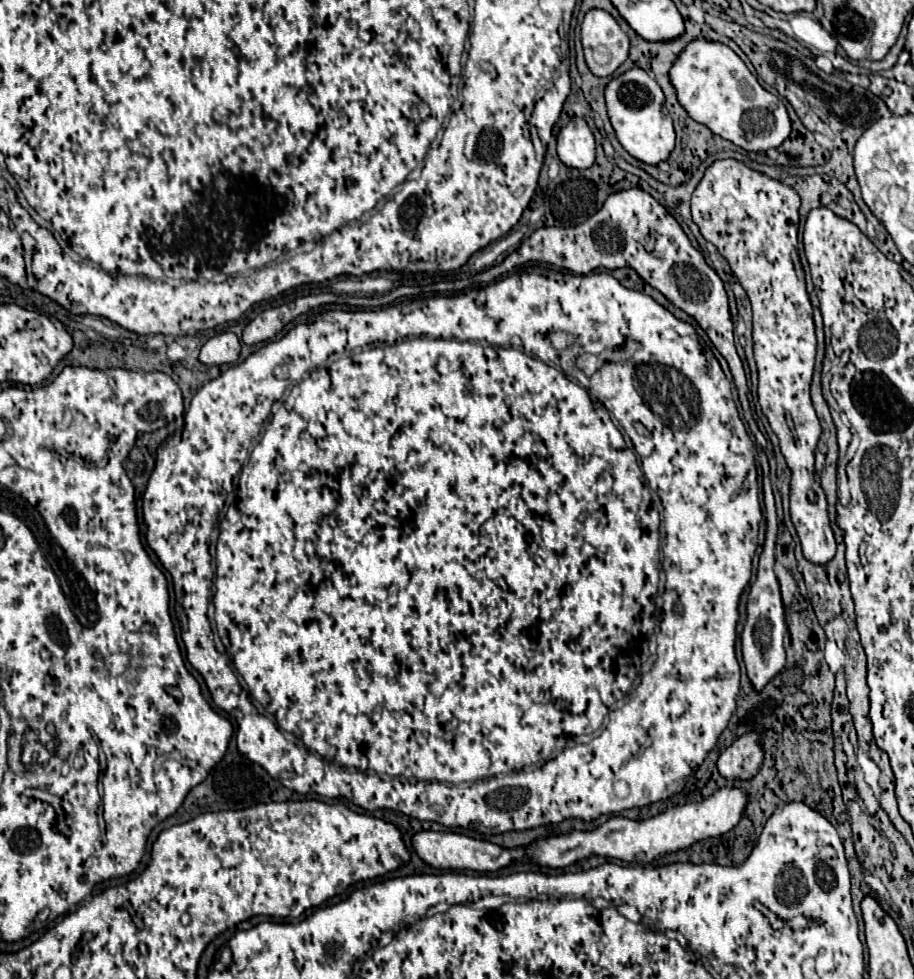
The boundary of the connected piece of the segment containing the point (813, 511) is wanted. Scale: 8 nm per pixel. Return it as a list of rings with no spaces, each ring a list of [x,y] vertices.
[[[736,159],[714,161],[692,195],[694,223],[704,239],[728,261],[752,303],[758,401],[772,431],[780,439],[782,455],[792,471],[790,515],[804,557],[824,565],[834,557],[836,541],[828,519],[826,495],[814,465],[820,437],[820,421],[810,399],[816,335],[804,271],[796,251],[798,209],[800,197],[792,187],[782,185]]]

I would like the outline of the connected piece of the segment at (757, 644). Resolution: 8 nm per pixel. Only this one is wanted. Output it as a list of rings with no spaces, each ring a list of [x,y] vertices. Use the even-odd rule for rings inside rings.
[[[762,451],[758,453],[758,462],[763,471],[762,492],[766,520],[765,542],[760,553],[760,561],[758,561],[756,581],[752,583],[750,593],[748,593],[748,603],[746,603],[748,619],[746,619],[746,625],[744,625],[744,631],[742,631],[740,639],[742,639],[742,659],[744,659],[744,665],[746,665],[746,673],[750,677],[750,681],[754,683],[754,687],[762,689],[786,663],[784,635],[788,633],[788,627],[786,627],[786,615],[784,615],[784,605],[782,605],[782,597],[780,597],[778,579],[776,573],[774,573],[774,550],[779,522],[770,480],[770,466],[766,454]]]

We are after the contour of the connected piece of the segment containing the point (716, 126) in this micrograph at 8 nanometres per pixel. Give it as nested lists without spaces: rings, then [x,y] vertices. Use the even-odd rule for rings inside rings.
[[[706,39],[692,41],[676,59],[670,81],[678,93],[680,105],[694,121],[706,125],[712,133],[732,141],[748,153],[776,149],[792,133],[788,111],[778,95],[766,91],[748,71],[744,61],[724,43]]]

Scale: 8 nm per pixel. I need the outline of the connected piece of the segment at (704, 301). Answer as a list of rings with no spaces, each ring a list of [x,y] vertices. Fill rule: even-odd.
[[[642,189],[612,193],[606,199],[604,207],[584,223],[576,227],[542,227],[534,231],[500,265],[490,267],[469,279],[454,282],[440,281],[429,285],[428,288],[434,293],[460,292],[473,285],[492,283],[506,271],[512,271],[516,266],[521,266],[528,261],[558,265],[580,275],[586,275],[598,267],[634,269],[648,285],[658,289],[670,303],[674,303],[678,309],[682,309],[684,313],[688,313],[698,321],[698,325],[706,331],[714,347],[728,361],[745,420],[754,418],[747,397],[748,385],[744,365],[734,347],[734,335],[732,335],[734,323],[728,309],[728,295],[724,289],[724,281],[704,261],[702,253],[692,247],[680,223],[652,195],[648,195]]]

